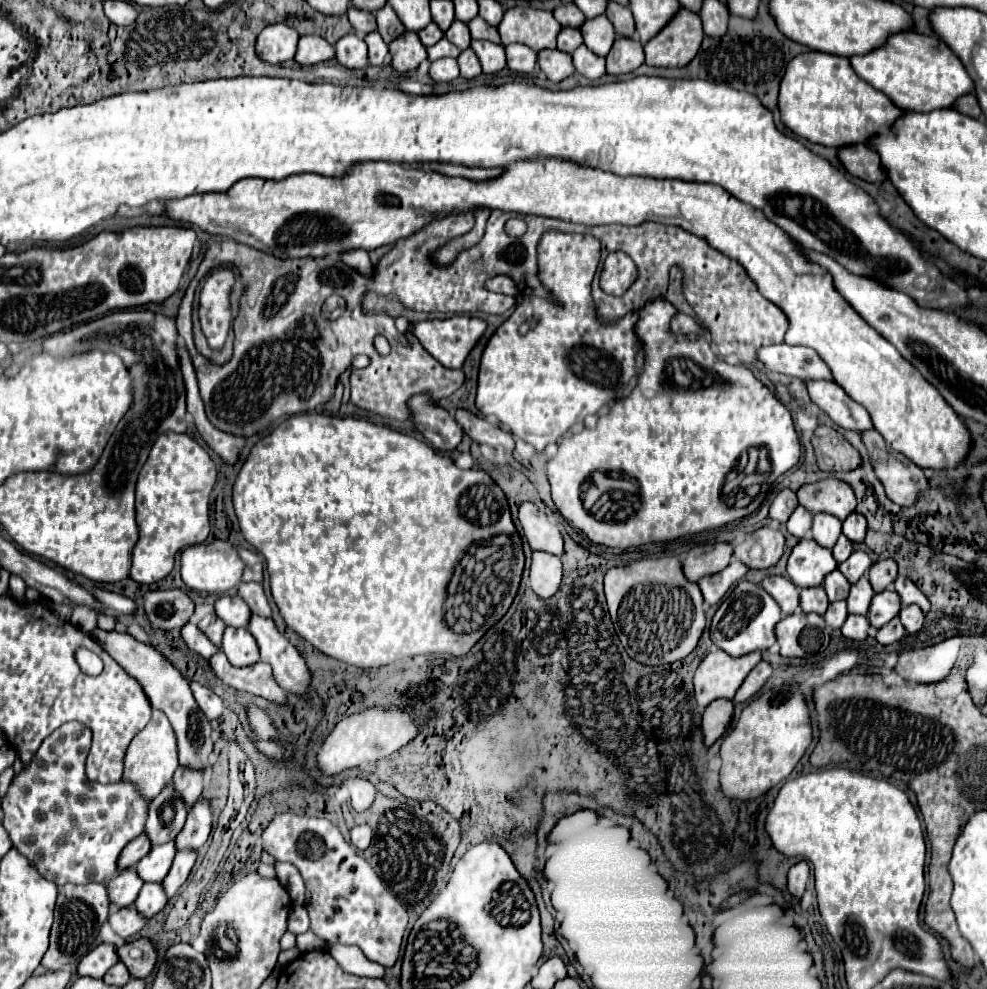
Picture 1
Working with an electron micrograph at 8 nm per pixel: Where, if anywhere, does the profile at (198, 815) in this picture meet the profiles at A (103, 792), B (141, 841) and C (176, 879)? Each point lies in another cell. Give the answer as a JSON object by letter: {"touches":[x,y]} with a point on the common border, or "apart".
{"A":"apart","B":"apart","C":{"touches":[186,849]}}

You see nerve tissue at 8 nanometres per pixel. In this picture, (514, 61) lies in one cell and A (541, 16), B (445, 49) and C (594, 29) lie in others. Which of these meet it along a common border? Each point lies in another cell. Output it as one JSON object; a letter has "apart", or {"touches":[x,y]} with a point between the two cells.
{"A":{"touches":[524,45]},"B":"apart","C":"apart"}

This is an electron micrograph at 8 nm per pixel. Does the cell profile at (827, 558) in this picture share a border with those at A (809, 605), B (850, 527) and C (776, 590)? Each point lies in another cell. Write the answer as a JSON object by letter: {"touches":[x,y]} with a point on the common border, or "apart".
{"A":{"touches":[811,587]},"B":"apart","C":{"touches":[792,582]}}

